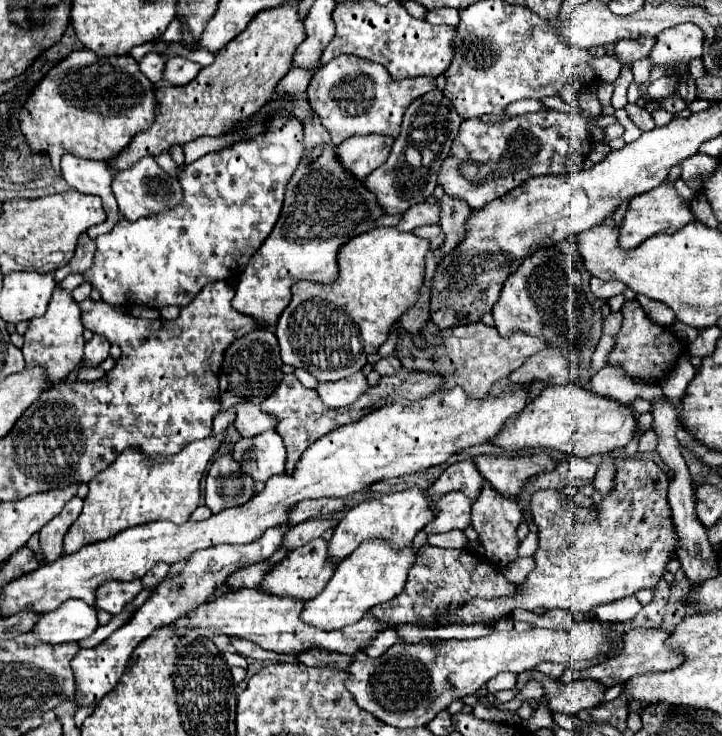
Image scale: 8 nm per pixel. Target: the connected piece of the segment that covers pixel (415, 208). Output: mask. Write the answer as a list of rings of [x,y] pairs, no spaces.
[[[418,203],[418,205],[412,205],[410,209],[404,211],[404,215],[402,215],[402,219],[400,219],[400,223],[396,227],[400,231],[412,231],[412,229],[422,227],[422,225],[438,223],[438,217],[440,217],[438,205]]]

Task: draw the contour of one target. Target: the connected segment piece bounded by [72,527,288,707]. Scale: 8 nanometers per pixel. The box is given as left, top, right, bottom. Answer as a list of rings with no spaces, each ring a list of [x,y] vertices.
[[[288,527],[284,529],[268,529],[260,541],[250,543],[250,545],[216,545],[204,551],[196,551],[184,565],[184,569],[170,577],[168,581],[162,581],[156,591],[148,597],[148,601],[144,603],[144,607],[140,607],[136,611],[136,615],[118,631],[114,631],[104,643],[100,643],[94,649],[80,649],[76,653],[76,657],[72,659],[72,669],[76,675],[76,707],[86,707],[86,705],[94,705],[98,703],[106,693],[112,691],[112,687],[118,683],[120,675],[126,669],[126,663],[132,655],[132,651],[136,649],[136,645],[140,641],[144,641],[146,637],[152,635],[154,629],[158,627],[166,627],[172,625],[176,619],[180,619],[182,615],[186,615],[188,611],[192,611],[192,607],[198,607],[200,603],[206,603],[216,589],[220,589],[226,581],[226,577],[238,569],[250,567],[258,561],[268,559],[278,547],[280,541],[284,537],[284,533],[288,531]]]

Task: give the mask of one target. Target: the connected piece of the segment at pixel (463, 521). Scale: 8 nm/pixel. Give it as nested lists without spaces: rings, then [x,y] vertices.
[[[452,491],[450,495],[440,497],[432,505],[436,517],[424,527],[424,531],[426,533],[446,533],[452,529],[464,531],[470,525],[470,507],[472,501],[460,491]]]

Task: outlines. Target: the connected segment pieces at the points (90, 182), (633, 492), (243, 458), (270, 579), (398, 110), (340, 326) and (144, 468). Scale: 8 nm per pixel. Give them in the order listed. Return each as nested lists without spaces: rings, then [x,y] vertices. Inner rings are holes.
[[[64,155],[62,157],[62,175],[66,183],[86,195],[98,195],[102,197],[106,221],[100,225],[94,225],[88,229],[90,239],[96,239],[102,233],[112,231],[112,227],[120,219],[120,211],[112,193],[112,171],[104,161],[88,161],[80,159],[76,155]]]
[[[614,459],[616,465],[616,487],[600,501],[600,505],[592,507],[570,507],[562,509],[562,501],[558,499],[558,491],[542,489],[532,495],[530,509],[532,517],[538,525],[539,545],[534,559],[536,567],[530,577],[522,583],[522,593],[514,593],[508,599],[474,599],[460,607],[460,611],[452,611],[450,615],[440,617],[442,623],[480,623],[494,621],[498,617],[506,617],[512,609],[568,609],[568,611],[590,611],[592,607],[622,599],[626,595],[634,595],[640,589],[652,589],[660,577],[666,573],[668,561],[676,555],[676,535],[672,525],[672,511],[668,505],[668,475],[660,471],[660,467],[650,459]]]
[[[268,429],[252,439],[240,439],[232,449],[232,457],[252,475],[252,479],[268,481],[270,477],[284,473],[286,449],[282,437],[274,429]]]
[[[314,539],[308,545],[298,547],[288,557],[284,557],[276,567],[272,567],[268,571],[268,575],[264,575],[264,581],[260,583],[260,591],[272,593],[278,597],[292,597],[292,599],[310,601],[326,587],[326,583],[332,577],[334,567],[336,567],[336,565],[328,563],[326,551],[328,551],[328,543],[324,539]]]
[[[340,55],[328,65],[320,67],[312,77],[308,85],[308,101],[324,121],[332,143],[340,145],[348,137],[372,133],[390,135],[396,139],[408,105],[414,99],[430,93],[432,89],[436,89],[434,77],[406,77],[396,81],[388,75],[388,71],[384,71],[384,67],[372,61],[352,55]]]
[[[396,227],[372,229],[356,239],[348,239],[338,251],[338,279],[330,285],[316,285],[300,281],[294,287],[294,297],[276,323],[276,337],[280,341],[280,357],[286,365],[306,369],[318,381],[340,381],[362,371],[366,355],[376,353],[388,339],[390,327],[416,303],[418,289],[424,281],[424,255],[430,251],[426,239],[414,233],[400,233]]]
[[[224,435],[194,441],[184,447],[178,455],[162,457],[162,461],[148,461],[140,451],[124,451],[108,469],[98,473],[90,481],[90,493],[84,499],[80,517],[72,523],[64,537],[64,555],[80,551],[84,545],[104,541],[124,529],[144,525],[150,521],[172,521],[184,523],[200,503],[200,481],[208,467],[208,461],[222,445]]]

